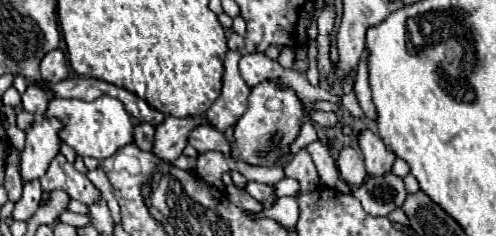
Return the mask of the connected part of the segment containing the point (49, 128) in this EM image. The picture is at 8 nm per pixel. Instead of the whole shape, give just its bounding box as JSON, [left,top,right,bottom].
[20,118,64,182]

